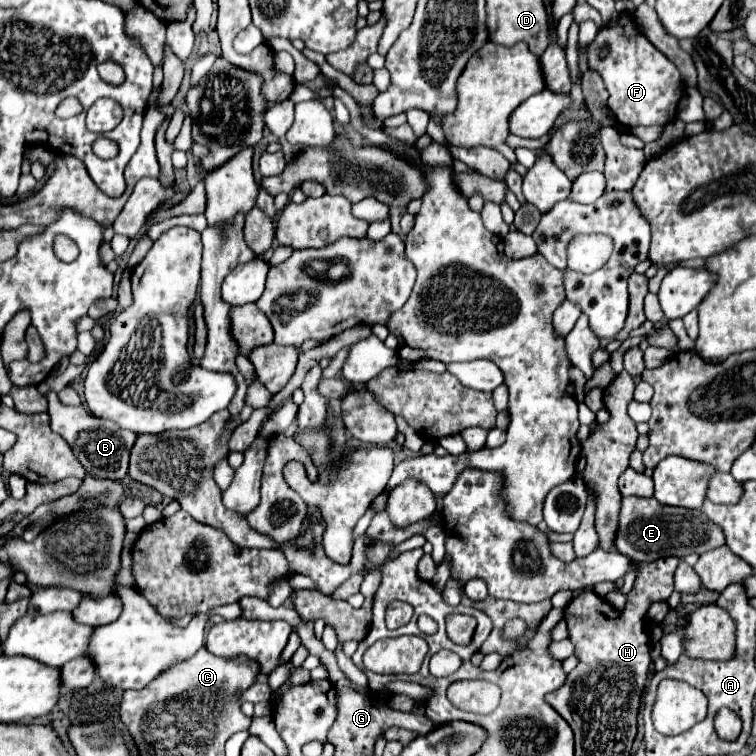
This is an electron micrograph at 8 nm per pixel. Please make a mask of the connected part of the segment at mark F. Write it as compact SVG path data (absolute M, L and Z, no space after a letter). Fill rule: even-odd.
M623 14L613 26L597 34L595 42L589 46L589 68L603 76L609 90L607 104L621 126L665 126L676 118L678 104L685 93L679 70L637 30L629 14ZM603 48L607 50L605 58L601 58Z

